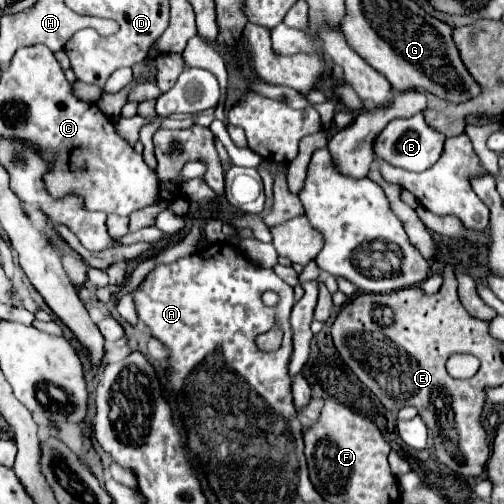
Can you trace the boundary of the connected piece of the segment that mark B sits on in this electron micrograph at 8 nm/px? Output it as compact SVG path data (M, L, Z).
M417 114L417 116L411 116L411 118L391 120L387 124L387 128L383 128L379 132L379 136L375 138L373 152L375 152L375 158L381 158L381 160L385 160L385 162L389 162L397 168L425 170L425 168L431 168L439 160L441 150L443 150L443 142L445 142L443 132L429 128L429 124L425 122L425 116Z

